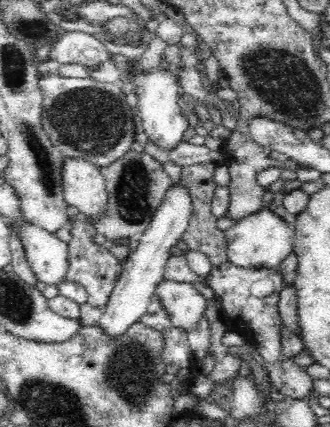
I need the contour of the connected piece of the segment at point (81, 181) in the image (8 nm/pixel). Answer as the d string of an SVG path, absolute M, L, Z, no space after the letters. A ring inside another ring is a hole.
M63 156L62 184L65 200L75 208L79 209L81 214L85 214L86 220L99 220L105 212L107 206L106 183L100 168L96 164L91 164L82 158L69 158Z

